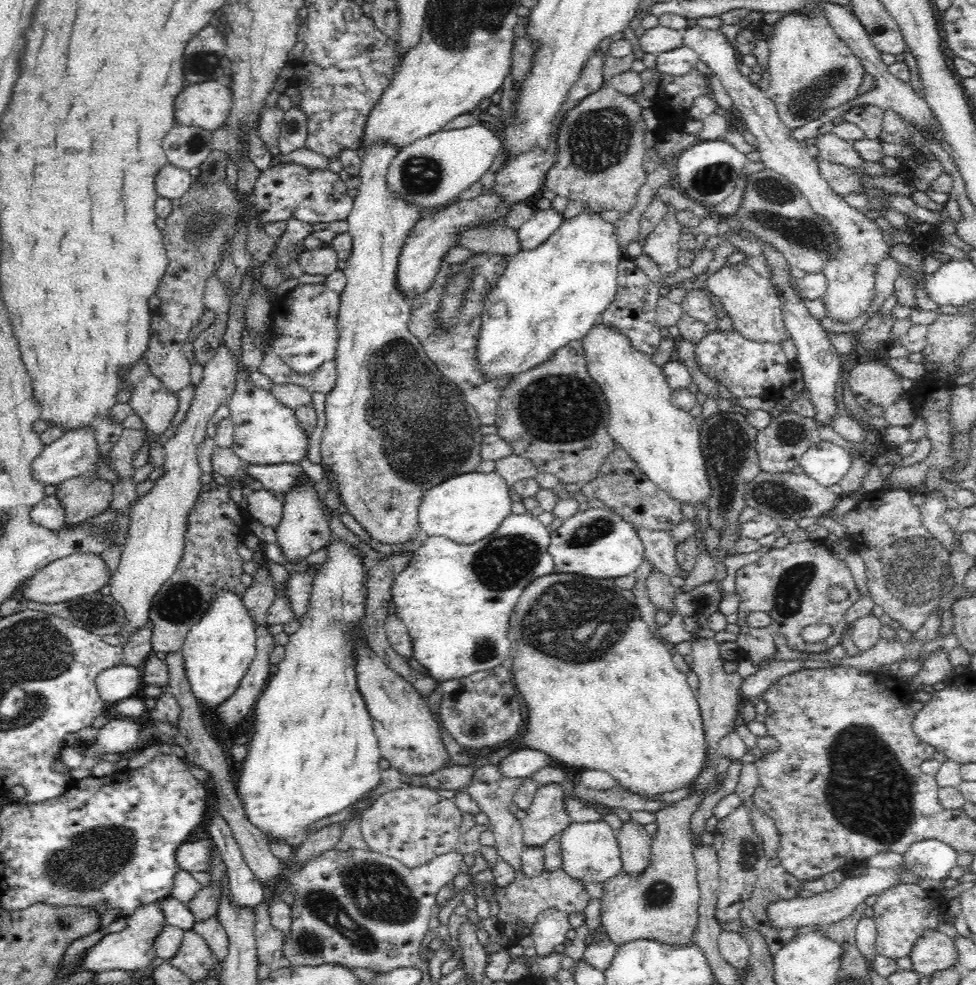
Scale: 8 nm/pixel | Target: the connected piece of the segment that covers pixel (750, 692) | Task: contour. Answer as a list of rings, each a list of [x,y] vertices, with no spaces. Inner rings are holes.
[[[798,658],[796,660],[770,661],[765,666],[759,667],[754,674],[747,676],[743,680],[739,689],[742,700],[754,698],[758,694],[762,694],[779,677],[798,672],[802,668],[802,662],[804,662],[804,659],[800,660]]]

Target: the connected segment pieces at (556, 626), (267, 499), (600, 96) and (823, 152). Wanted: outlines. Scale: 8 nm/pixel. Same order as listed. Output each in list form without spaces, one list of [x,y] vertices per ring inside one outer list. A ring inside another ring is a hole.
[[[553,573],[552,575],[536,578],[536,581],[530,582],[524,588],[524,598],[520,598],[520,602],[516,602],[516,614],[512,614],[512,630],[508,632],[507,637],[512,642],[511,654],[513,657],[513,682],[515,683],[518,694],[522,696],[522,700],[526,702],[526,732],[522,734],[518,744],[502,745],[502,748],[484,756],[484,758],[476,758],[472,761],[470,766],[450,765],[448,768],[438,769],[436,772],[431,772],[427,775],[403,775],[402,782],[405,786],[424,787],[429,789],[441,788],[442,790],[458,790],[464,788],[474,782],[474,772],[476,769],[481,768],[483,765],[497,766],[501,761],[504,761],[510,753],[516,750],[534,749],[546,752],[554,760],[560,760],[560,765],[570,764],[570,767],[580,767],[587,770],[598,770],[610,774],[617,780],[617,784],[633,792],[639,796],[647,796],[648,799],[654,796],[660,796],[664,792],[674,792],[680,788],[688,789],[696,778],[705,768],[705,763],[708,762],[707,758],[707,742],[704,736],[704,725],[702,722],[702,715],[700,714],[700,707],[696,700],[696,692],[686,681],[686,675],[680,672],[674,666],[672,657],[675,655],[671,646],[666,643],[661,643],[658,635],[650,632],[648,626],[642,621],[640,611],[636,605],[636,598],[630,590],[624,590],[614,584],[613,579],[592,578],[586,575],[576,575],[567,573]],[[574,594],[584,596],[584,600],[570,600]],[[544,598],[554,598],[554,600],[570,600],[570,602],[544,602]]]
[[[258,490],[248,496],[247,512],[265,527],[276,530],[283,516],[283,503],[269,491]]]
[[[604,86],[574,106],[560,124],[557,162],[546,174],[544,189],[553,190],[558,196],[568,200],[582,200],[596,211],[617,210],[624,213],[632,210],[636,204],[636,194],[639,194],[647,178],[643,159],[647,152],[644,136],[649,130],[646,121],[642,119],[642,110],[634,97],[622,96],[609,86]]]
[[[831,132],[817,134],[815,145],[818,148],[820,159],[830,163],[842,164],[851,171],[868,175],[866,172],[863,172],[863,166],[861,166],[866,161],[862,161],[860,155],[856,154],[853,143],[839,138]]]

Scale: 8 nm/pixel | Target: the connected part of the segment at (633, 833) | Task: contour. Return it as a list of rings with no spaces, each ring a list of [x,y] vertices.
[[[627,821],[616,832],[622,857],[622,873],[641,873],[648,865],[652,838],[644,824]]]

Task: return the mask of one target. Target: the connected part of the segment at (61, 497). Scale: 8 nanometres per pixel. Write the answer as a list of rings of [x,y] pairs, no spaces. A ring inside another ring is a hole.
[[[95,475],[70,478],[57,487],[54,496],[64,507],[64,525],[60,531],[62,534],[100,517],[114,498],[114,486]]]

